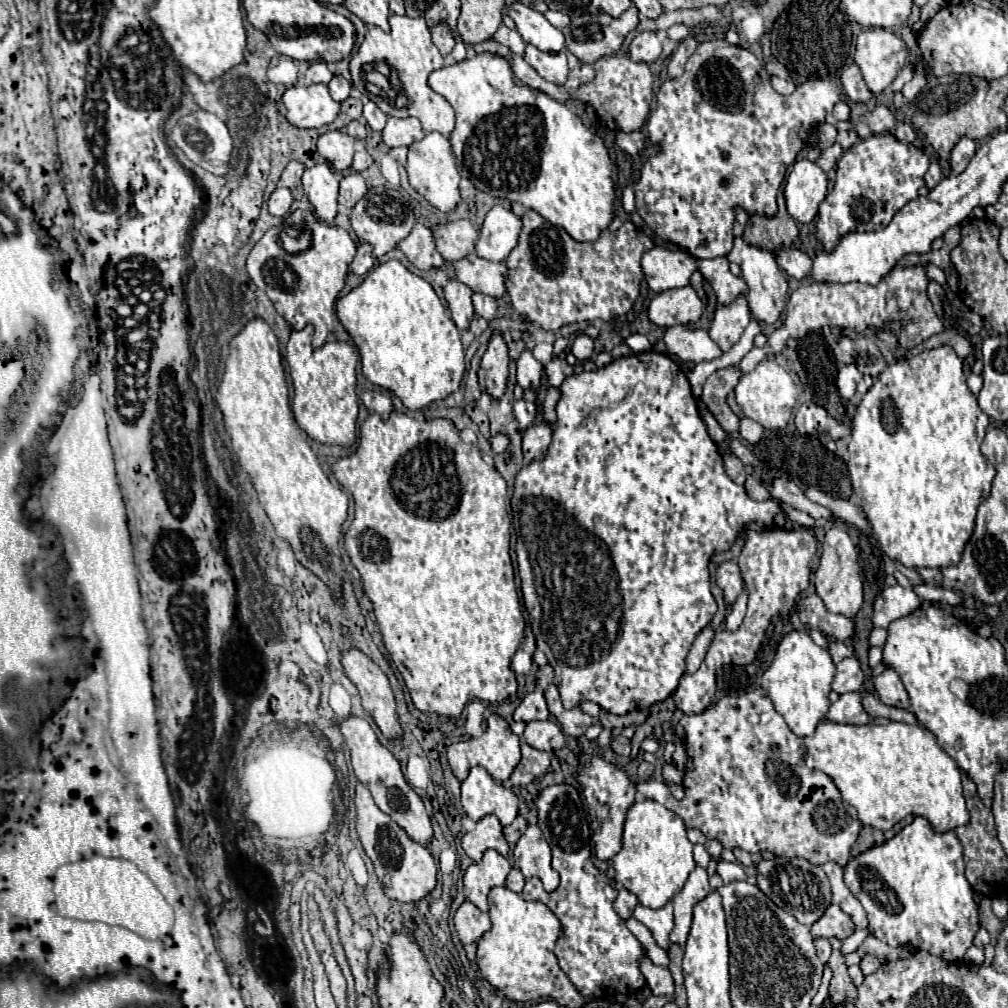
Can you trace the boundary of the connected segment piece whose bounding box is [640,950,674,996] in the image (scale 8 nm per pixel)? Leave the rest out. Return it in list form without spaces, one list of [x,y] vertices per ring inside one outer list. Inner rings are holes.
[[[644,950],[644,958],[640,958],[640,972],[644,974],[646,984],[654,996],[660,996],[660,994],[672,996],[674,994],[674,980],[672,980],[670,970],[662,968],[662,966],[654,966],[650,962],[650,958],[646,956],[646,950]]]

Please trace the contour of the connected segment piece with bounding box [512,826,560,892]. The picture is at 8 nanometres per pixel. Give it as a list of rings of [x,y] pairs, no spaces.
[[[528,826],[526,828],[526,832],[516,842],[512,854],[514,854],[514,866],[522,870],[524,878],[540,878],[544,889],[548,892],[553,891],[558,886],[558,882],[560,882],[558,880],[558,874],[550,868],[550,846],[544,840],[544,836],[542,836],[542,832],[540,832],[538,826]]]

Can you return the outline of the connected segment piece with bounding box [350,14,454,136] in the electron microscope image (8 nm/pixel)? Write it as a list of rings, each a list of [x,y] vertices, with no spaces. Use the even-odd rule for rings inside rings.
[[[390,16],[390,32],[382,32],[376,26],[370,26],[364,42],[358,48],[358,54],[350,60],[350,74],[352,74],[352,82],[356,88],[362,88],[362,66],[364,64],[376,64],[376,62],[386,62],[394,72],[396,78],[402,86],[398,102],[390,102],[384,100],[380,96],[370,96],[372,102],[388,116],[396,116],[396,118],[406,118],[406,116],[416,116],[422,126],[424,132],[440,132],[444,136],[448,136],[454,130],[454,110],[448,104],[446,98],[442,98],[440,94],[436,94],[430,86],[428,86],[428,76],[430,72],[438,70],[444,66],[444,58],[438,52],[438,48],[432,44],[430,40],[430,30],[424,22],[424,18],[408,18],[408,16]]]

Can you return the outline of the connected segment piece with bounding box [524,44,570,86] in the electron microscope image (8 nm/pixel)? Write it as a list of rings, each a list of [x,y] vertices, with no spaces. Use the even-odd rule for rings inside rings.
[[[526,44],[526,52],[524,52],[524,60],[548,82],[562,86],[568,78],[568,54],[560,52],[560,54],[548,54],[538,50],[532,44]]]

